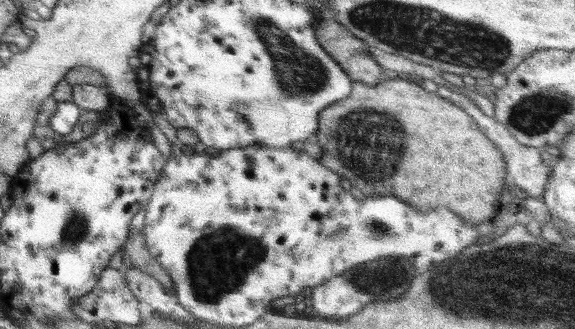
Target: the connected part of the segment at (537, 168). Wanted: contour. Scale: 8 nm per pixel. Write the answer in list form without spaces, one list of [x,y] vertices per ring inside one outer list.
[[[438,87],[436,93],[440,97],[446,97],[448,101],[454,101],[456,105],[462,105],[462,109],[466,109],[466,113],[470,113],[476,121],[476,126],[486,134],[486,137],[490,138],[502,152],[504,160],[506,160],[506,176],[512,177],[514,179],[515,185],[524,190],[529,197],[531,198],[544,198],[545,192],[547,191],[546,181],[548,177],[552,175],[553,163],[544,164],[542,162],[542,156],[539,149],[536,149],[532,146],[522,145],[516,138],[506,129],[505,125],[502,125],[502,122],[496,120],[496,118],[486,116],[478,106],[474,105],[474,102],[470,100],[467,96],[456,95],[444,87]]]

